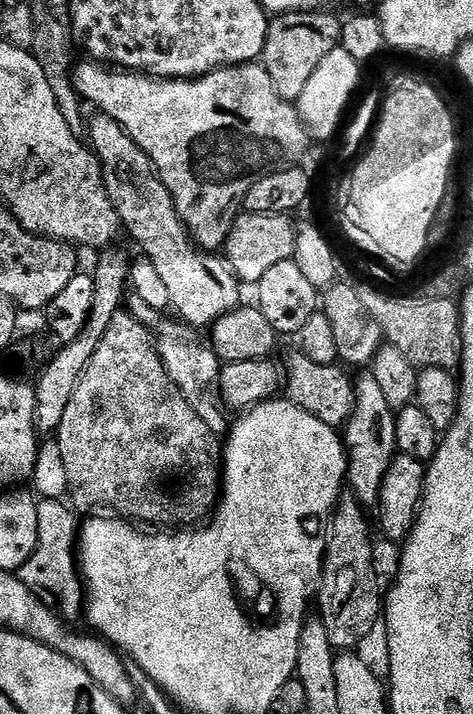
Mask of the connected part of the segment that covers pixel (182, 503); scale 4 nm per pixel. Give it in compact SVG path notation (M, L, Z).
M127 310L117 312L114 322L110 322L110 330L106 330L94 358L90 358L82 378L70 394L70 406L66 406L66 414L62 414L62 422L58 429L58 437L60 436L58 457L64 463L70 499L72 498L78 507L96 508L92 510L111 510L129 521L139 522L144 526L196 526L215 509L218 503L218 497L222 491L222 464L217 453L216 456L212 453L213 434L208 431L206 423L202 422L202 419L194 412L179 386L170 380L166 366L160 360L160 355L157 352L153 333L148 333L140 323L141 321Z

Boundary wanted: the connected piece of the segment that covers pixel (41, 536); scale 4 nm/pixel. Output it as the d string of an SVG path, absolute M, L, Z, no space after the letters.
M41 499L37 505L36 547L32 555L18 570L20 580L34 590L60 592L61 615L68 620L81 617L84 588L78 575L74 555L78 536L78 520L59 499Z

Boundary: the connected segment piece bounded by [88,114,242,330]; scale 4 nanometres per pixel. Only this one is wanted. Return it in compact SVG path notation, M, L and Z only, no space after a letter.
M106 115L96 116L90 124L88 142L104 170L104 185L110 202L120 215L121 225L140 243L146 259L154 262L179 319L193 329L207 329L227 312L241 307L240 277L223 255L194 243L147 154L124 133L120 124Z

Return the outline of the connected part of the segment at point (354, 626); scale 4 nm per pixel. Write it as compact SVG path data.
M344 498L337 503L326 528L328 545L324 551L324 573L318 585L318 618L326 626L326 635L336 650L358 647L382 616L382 588L380 592L380 584L376 581L372 532L364 516L367 516L365 509L355 498Z

